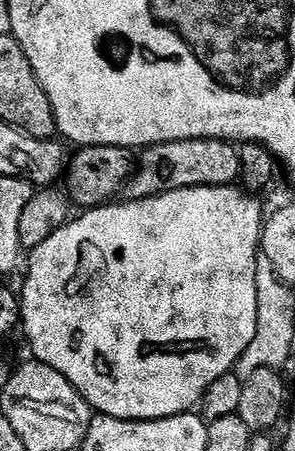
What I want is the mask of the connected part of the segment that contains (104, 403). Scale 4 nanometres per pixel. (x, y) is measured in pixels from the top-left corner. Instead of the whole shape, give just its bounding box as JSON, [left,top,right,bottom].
[20,186,261,419]

